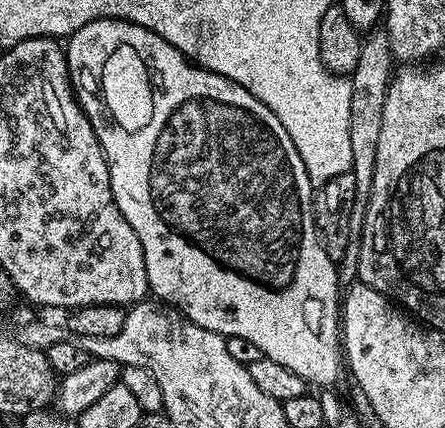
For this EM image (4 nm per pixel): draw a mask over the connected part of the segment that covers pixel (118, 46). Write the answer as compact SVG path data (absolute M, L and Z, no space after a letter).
M97 19L85 23L81 31L66 38L65 52L75 99L89 119L107 160L115 206L121 211L125 223L129 223L139 236L141 251L145 255L148 290L195 325L203 325L226 338L250 339L264 357L273 359L273 363L281 363L281 367L289 367L289 371L301 375L301 379L308 383L315 384L316 381L319 387L334 386L334 381L345 373L344 350L341 348L341 286L336 262L325 251L315 229L313 186L305 171L305 163L301 163L301 155L297 155L289 131L281 127L281 119L277 119L261 99L249 95L245 87L187 60L173 43L137 23L121 19Z

